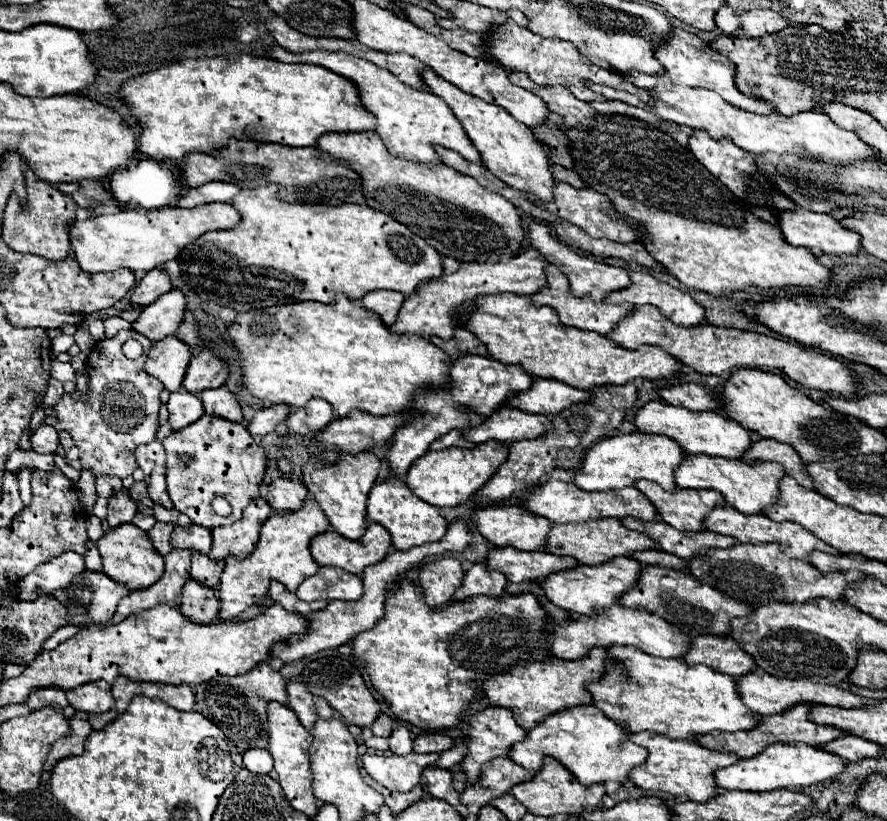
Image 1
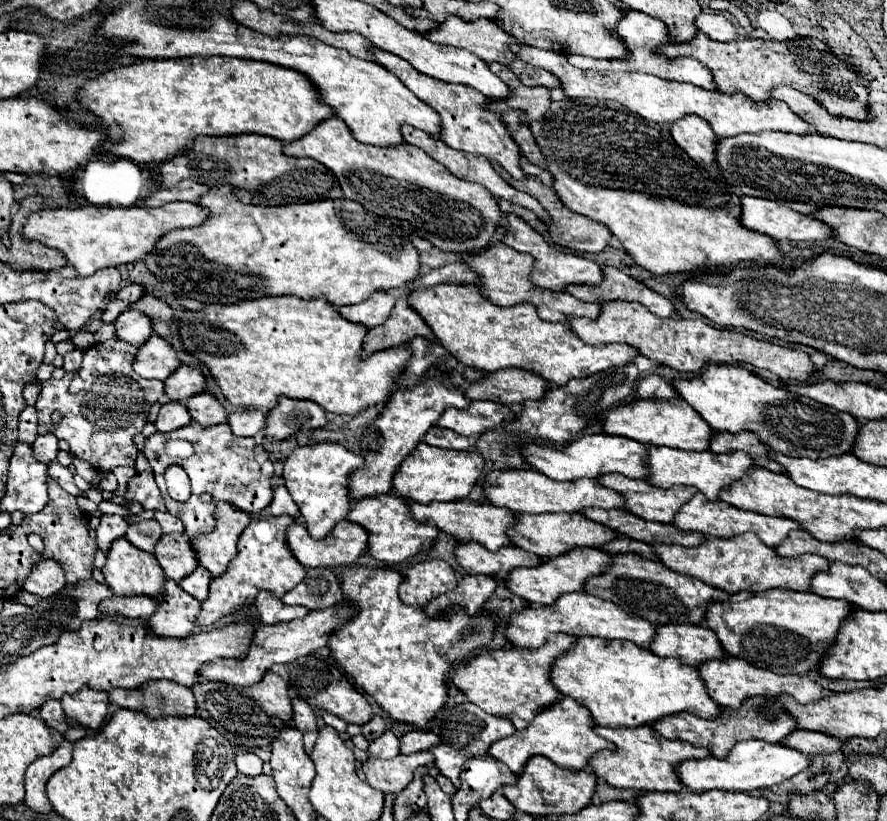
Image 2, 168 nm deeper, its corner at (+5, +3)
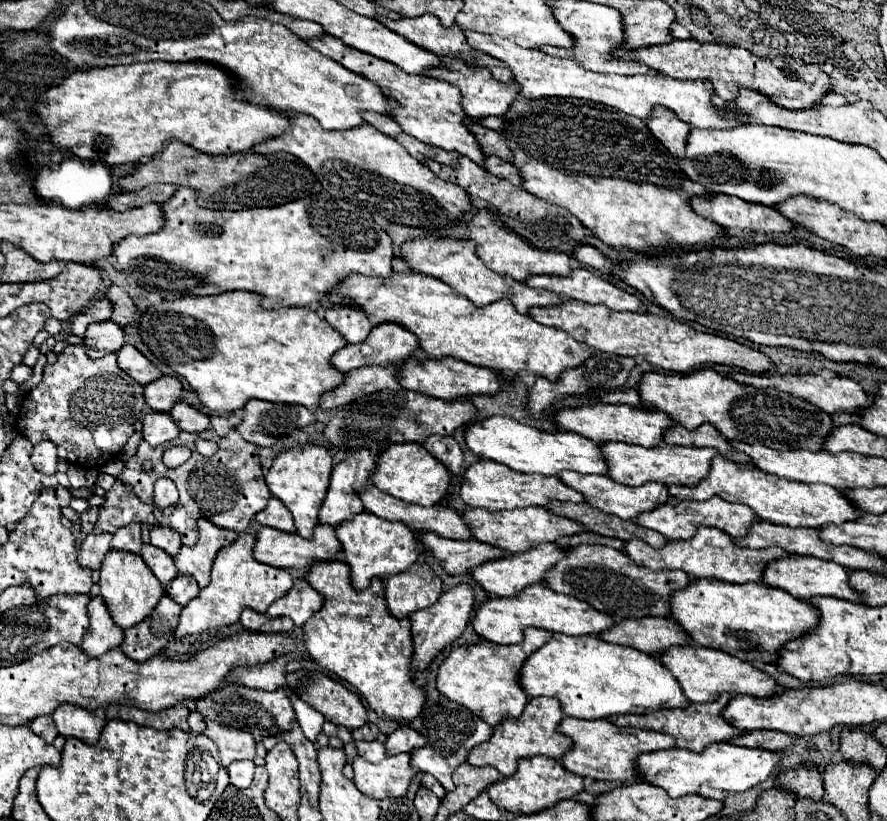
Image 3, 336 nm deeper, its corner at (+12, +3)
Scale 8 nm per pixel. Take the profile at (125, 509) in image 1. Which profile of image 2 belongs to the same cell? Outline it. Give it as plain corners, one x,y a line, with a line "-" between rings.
101,515
101,523
97,527
97,545
103,553
109,551
111,543
119,537
125,535
127,531
127,523
121,515

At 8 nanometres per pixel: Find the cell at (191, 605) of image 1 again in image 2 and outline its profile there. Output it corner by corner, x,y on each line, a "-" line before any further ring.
167,579
165,583
165,597
163,603
159,607
159,611
155,611
155,615
151,615
149,619
149,629
153,635
159,637
189,637
191,633
197,633
199,627
195,625
195,615
201,609
201,603
187,595
175,581

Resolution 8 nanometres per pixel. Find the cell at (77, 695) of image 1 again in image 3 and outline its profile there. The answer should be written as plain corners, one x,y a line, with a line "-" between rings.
60,703
58,709
52,713
52,719
60,735
82,739
88,745
98,743
98,737
106,723
104,709
102,715
98,715
98,711
88,711
72,703

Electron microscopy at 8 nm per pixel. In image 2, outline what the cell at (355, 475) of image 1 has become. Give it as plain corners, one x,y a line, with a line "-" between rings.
315,443
297,447
285,461
283,479
285,487
297,503
301,517
305,521
307,531
313,539
323,539
331,533
335,523
347,519
347,511
351,509
351,499
347,495
347,479
353,469
361,467
363,459
339,443

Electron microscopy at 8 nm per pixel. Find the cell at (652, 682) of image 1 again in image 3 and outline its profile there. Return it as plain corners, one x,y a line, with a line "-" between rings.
554,633
554,639
526,659
520,683
530,697
556,697
564,713
576,719
606,719
628,713
646,715
658,709
684,709
690,705
680,683
658,657
586,635
570,637

